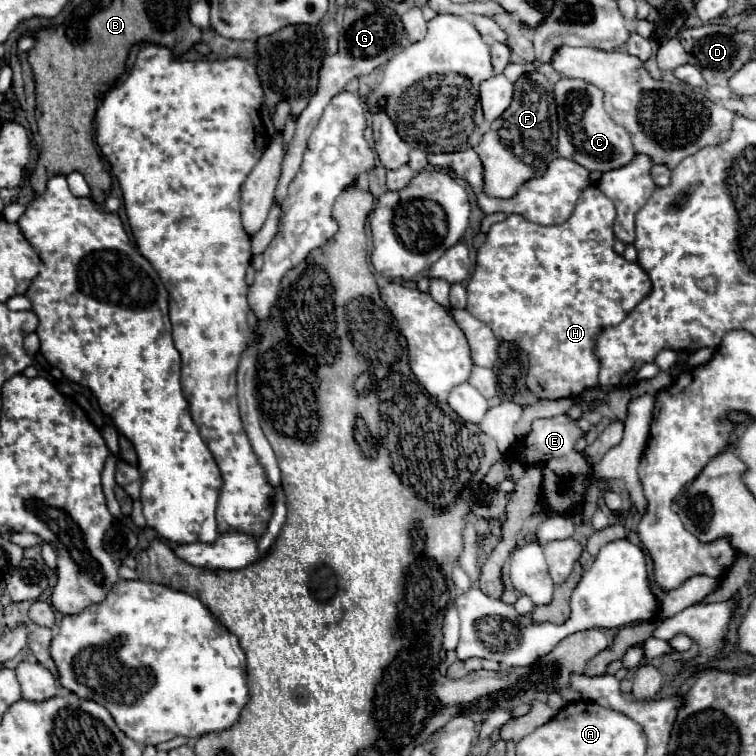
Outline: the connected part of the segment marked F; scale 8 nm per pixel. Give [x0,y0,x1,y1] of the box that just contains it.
[476,71,558,199]

